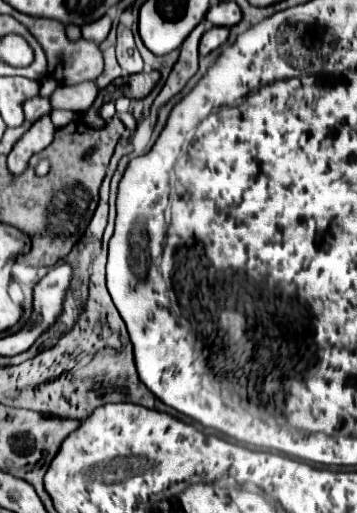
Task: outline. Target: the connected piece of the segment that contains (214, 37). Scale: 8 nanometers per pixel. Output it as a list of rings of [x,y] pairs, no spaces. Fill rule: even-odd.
[[[212,27],[212,29],[208,29],[202,35],[202,39],[200,39],[200,55],[208,55],[210,51],[218,49],[220,45],[224,45],[226,39],[228,39],[228,33],[230,33],[230,29],[226,29],[226,27]]]

